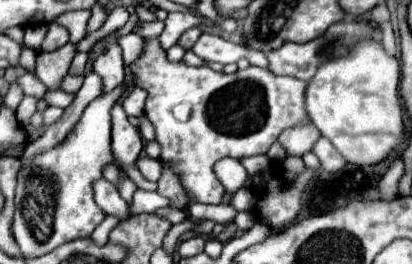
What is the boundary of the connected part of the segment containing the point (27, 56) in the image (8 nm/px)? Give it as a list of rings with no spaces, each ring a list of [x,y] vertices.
[[[23,47],[23,51],[21,51],[21,59],[19,59],[19,65],[25,67],[27,71],[31,71],[31,69],[35,69],[35,57],[37,57],[37,53],[35,53],[33,49]]]

